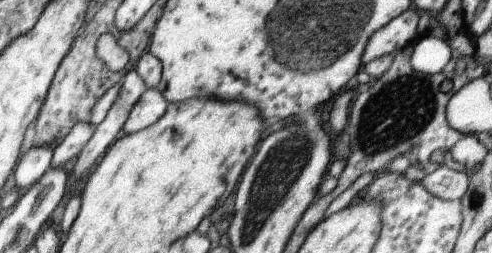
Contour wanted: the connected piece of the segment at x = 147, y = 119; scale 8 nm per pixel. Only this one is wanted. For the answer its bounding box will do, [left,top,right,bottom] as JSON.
[124,87,170,135]

